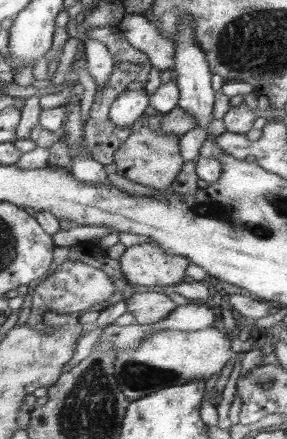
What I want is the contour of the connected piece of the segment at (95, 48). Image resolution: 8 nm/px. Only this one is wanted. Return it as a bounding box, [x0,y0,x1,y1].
[83,39,114,91]

